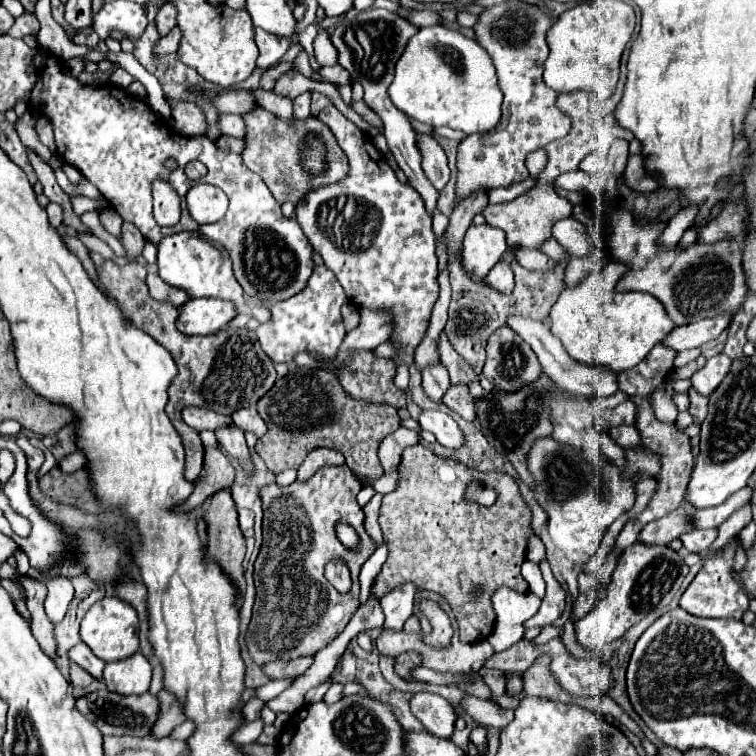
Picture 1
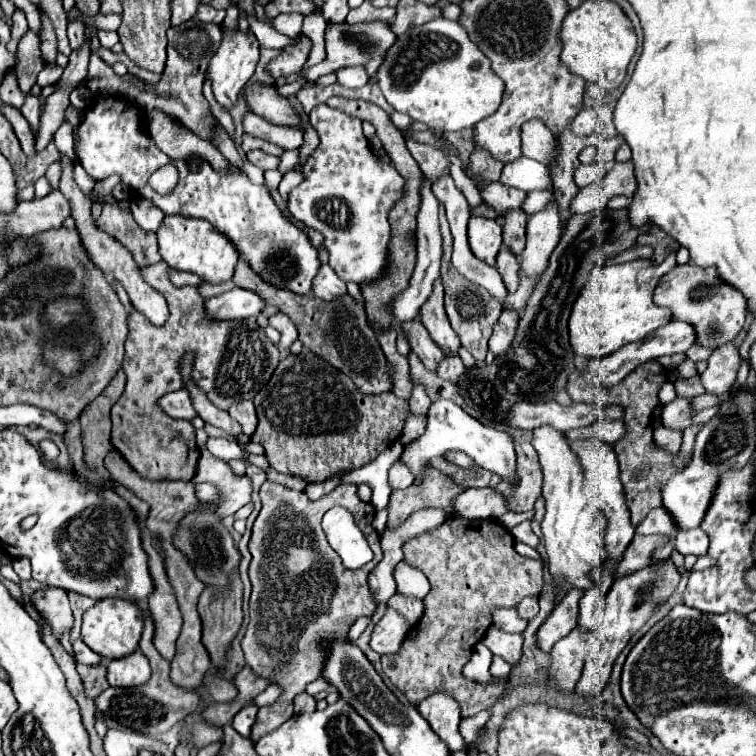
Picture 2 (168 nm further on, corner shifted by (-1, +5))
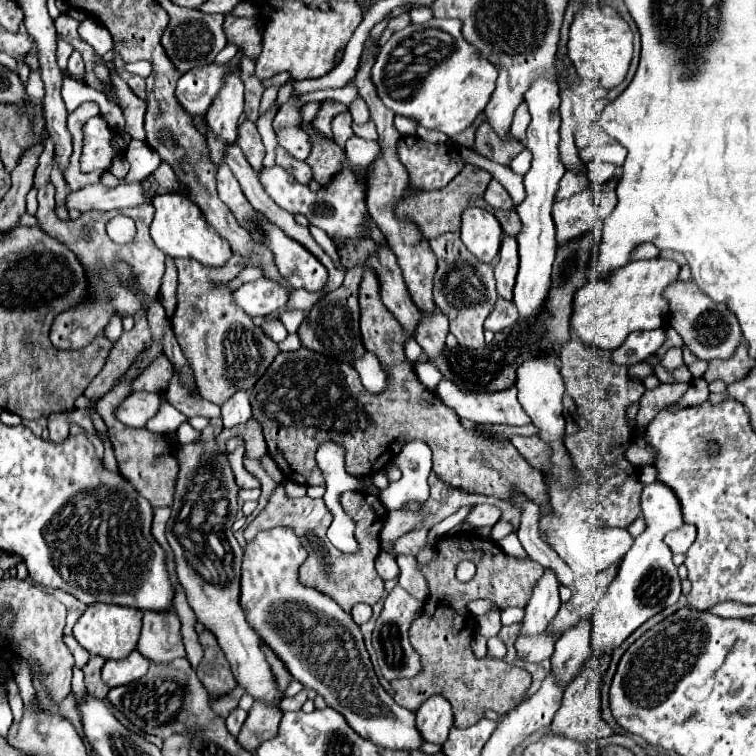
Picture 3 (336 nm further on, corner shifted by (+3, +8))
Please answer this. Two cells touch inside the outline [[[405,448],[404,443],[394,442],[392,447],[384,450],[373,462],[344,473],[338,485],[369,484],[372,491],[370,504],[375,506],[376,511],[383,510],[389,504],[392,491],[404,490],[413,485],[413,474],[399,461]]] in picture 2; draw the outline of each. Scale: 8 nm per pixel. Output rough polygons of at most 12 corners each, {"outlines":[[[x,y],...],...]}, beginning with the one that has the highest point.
{"outlines":[[[396,441],[373,462],[339,479],[338,485],[367,483],[376,511],[388,506],[388,472],[404,443]],[[395,462],[388,472],[392,491],[413,485],[414,476]]]}

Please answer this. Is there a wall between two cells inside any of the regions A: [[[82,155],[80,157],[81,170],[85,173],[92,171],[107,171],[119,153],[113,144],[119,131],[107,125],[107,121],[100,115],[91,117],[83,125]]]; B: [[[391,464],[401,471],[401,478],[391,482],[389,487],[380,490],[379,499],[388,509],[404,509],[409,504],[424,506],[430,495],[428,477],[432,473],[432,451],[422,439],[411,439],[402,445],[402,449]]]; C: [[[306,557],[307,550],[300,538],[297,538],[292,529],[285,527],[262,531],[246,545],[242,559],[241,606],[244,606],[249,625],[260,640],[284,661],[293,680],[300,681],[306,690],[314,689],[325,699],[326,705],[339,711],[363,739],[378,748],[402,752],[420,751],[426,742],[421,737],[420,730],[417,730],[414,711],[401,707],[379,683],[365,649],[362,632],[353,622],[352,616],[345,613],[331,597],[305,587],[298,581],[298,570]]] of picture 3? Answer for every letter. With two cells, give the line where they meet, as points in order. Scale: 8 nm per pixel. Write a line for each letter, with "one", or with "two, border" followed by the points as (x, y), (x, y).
A: one
B: one
C: one

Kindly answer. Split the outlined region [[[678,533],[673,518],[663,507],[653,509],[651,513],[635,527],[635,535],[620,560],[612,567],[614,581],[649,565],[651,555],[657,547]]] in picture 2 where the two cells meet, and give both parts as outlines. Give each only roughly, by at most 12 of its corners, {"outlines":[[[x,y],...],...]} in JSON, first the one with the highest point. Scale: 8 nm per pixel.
{"outlines":[[[653,509],[635,527],[640,535],[665,535],[673,538],[678,530],[669,512]],[[635,533],[612,567],[614,581],[648,566],[665,535]]]}

